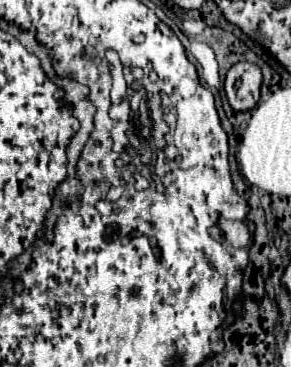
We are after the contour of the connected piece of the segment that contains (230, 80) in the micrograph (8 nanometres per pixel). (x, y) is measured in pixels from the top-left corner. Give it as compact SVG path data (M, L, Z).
M235 63L225 77L225 95L235 113L249 111L259 101L261 69L255 63Z

